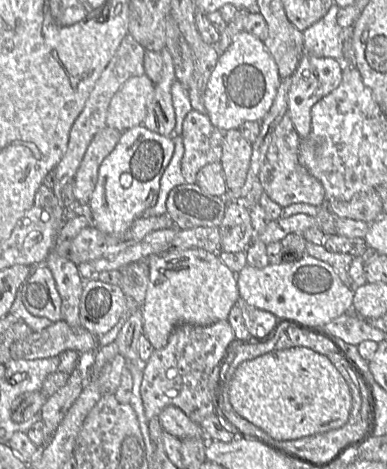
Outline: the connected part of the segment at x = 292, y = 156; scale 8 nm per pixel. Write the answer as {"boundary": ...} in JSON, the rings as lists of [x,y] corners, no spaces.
{"boundary":[[[286,113],[272,133],[268,150],[259,168],[258,180],[263,192],[282,208],[296,203],[307,203],[313,206],[325,205],[325,192],[322,184],[299,162],[300,140]]]}

